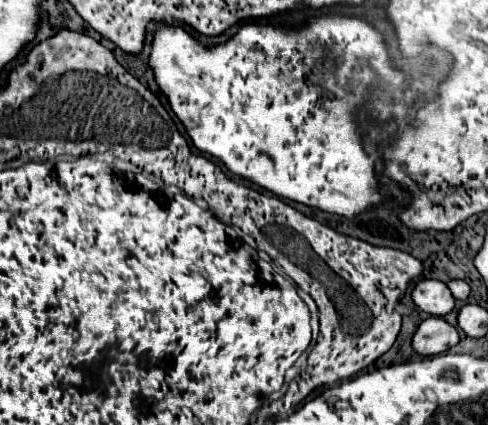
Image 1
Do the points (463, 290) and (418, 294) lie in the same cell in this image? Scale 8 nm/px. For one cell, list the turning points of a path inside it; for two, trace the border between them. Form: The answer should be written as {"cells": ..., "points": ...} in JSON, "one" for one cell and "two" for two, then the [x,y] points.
{"cells":"two","points":[[447,284],[448,288],[450,288],[450,292],[452,292],[454,298],[456,299]]}

